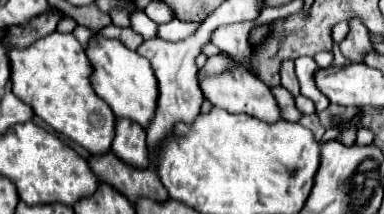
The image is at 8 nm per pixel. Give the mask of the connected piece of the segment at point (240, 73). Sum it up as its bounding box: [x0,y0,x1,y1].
[197,67,279,123]

